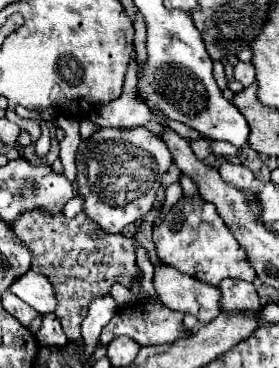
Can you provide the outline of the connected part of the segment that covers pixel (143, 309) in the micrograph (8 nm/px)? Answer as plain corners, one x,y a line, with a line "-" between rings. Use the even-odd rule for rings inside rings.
140,302
122,308
104,328
100,342
106,344
116,336
132,336
142,346
156,346
186,336
182,330
182,314
166,308
160,302

